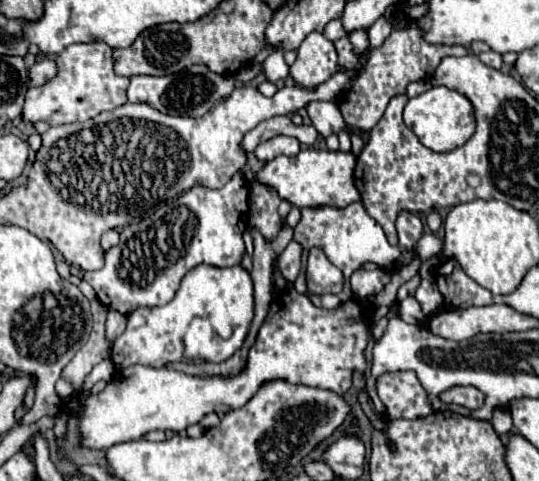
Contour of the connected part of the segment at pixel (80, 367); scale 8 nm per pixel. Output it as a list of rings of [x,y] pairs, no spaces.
[[[97,299],[91,301],[91,313],[93,313],[93,331],[89,341],[77,351],[77,355],[65,365],[65,371],[61,377],[73,385],[75,391],[83,387],[85,377],[91,373],[91,369],[101,363],[105,357],[111,355],[111,343],[105,339],[105,317],[107,307],[101,305]]]

